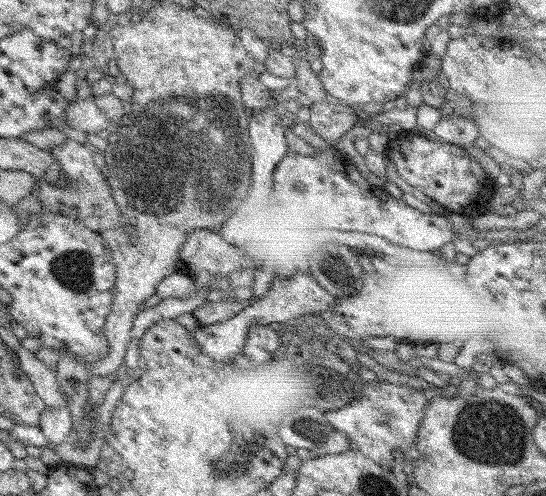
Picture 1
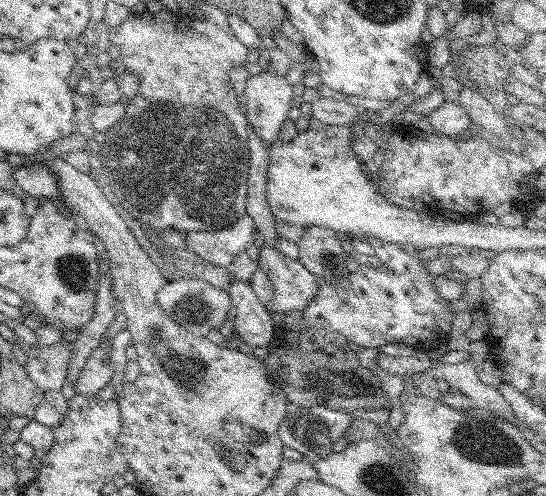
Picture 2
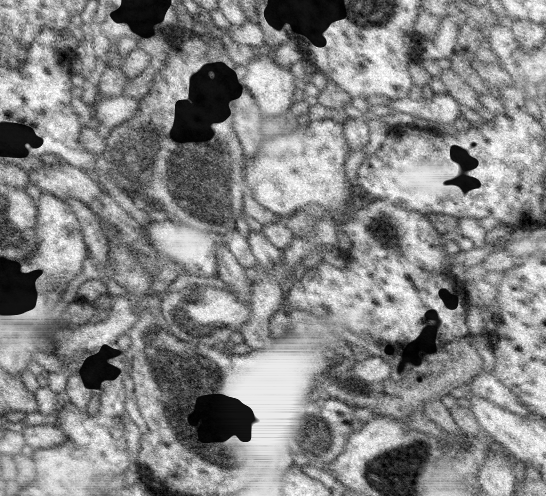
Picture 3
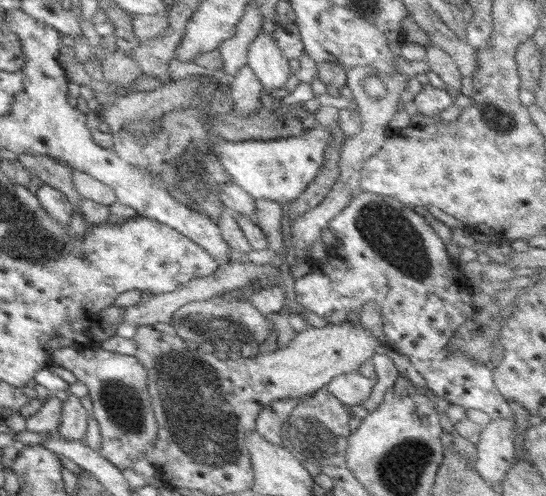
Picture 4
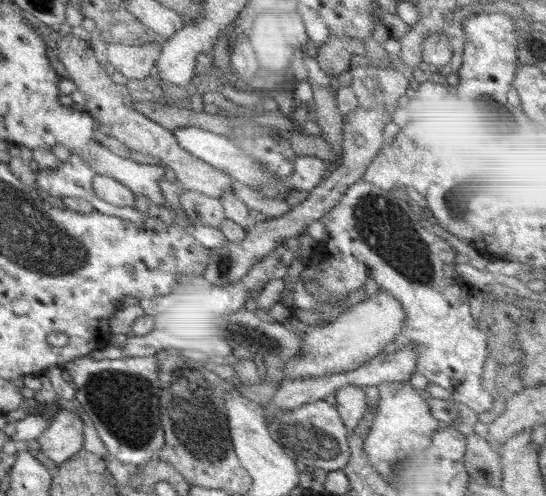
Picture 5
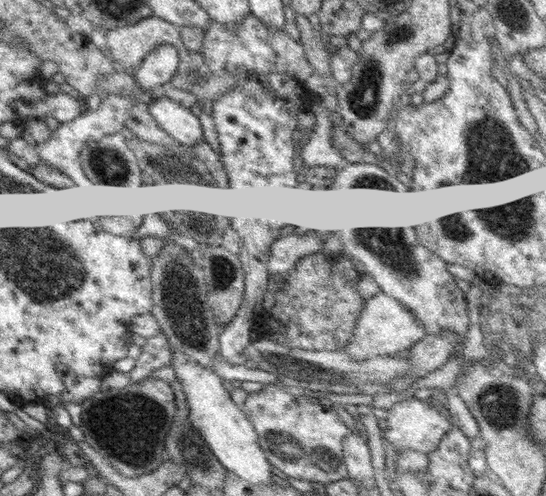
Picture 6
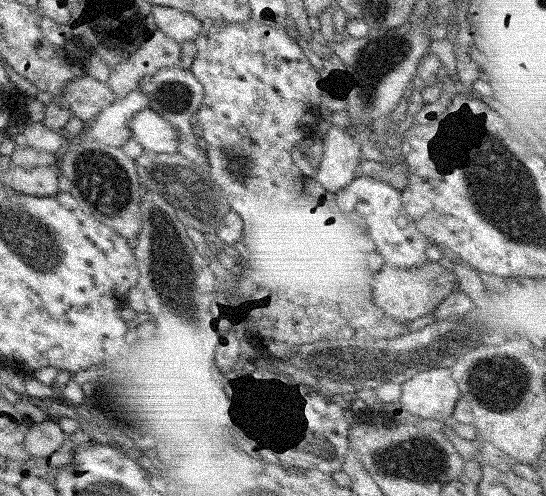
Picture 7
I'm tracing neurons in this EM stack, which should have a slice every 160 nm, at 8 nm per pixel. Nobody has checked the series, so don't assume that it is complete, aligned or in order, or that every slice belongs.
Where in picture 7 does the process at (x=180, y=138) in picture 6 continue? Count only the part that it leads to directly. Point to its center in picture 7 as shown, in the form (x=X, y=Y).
(x=156, y=136)

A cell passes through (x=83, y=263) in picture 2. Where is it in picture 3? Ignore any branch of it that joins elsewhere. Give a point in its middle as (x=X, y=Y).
(x=59, y=253)

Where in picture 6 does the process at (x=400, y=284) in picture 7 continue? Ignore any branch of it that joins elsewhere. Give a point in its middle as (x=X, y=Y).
(x=383, y=328)

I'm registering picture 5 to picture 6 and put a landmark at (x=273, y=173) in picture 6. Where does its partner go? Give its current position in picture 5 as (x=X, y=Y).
(x=274, y=189)

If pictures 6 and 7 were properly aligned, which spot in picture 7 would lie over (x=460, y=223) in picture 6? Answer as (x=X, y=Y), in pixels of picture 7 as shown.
(x=459, y=211)

